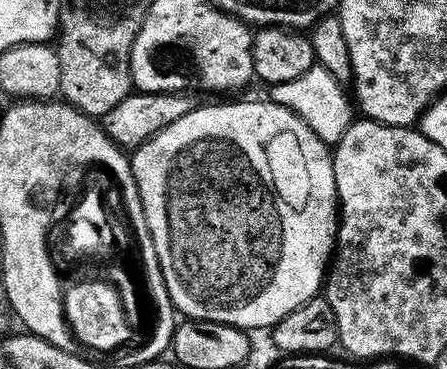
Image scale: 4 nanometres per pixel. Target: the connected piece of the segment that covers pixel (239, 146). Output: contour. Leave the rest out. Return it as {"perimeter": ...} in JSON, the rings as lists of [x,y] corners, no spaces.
{"perimeter":[[[270,99],[264,101],[231,101],[228,105],[200,104],[189,115],[181,115],[177,123],[169,123],[157,135],[134,150],[129,157],[129,173],[139,188],[145,223],[153,239],[155,254],[165,279],[171,303],[184,318],[196,321],[216,321],[244,331],[270,330],[289,311],[301,307],[310,297],[320,292],[333,256],[339,227],[339,199],[333,179],[332,150],[292,109]]]}

